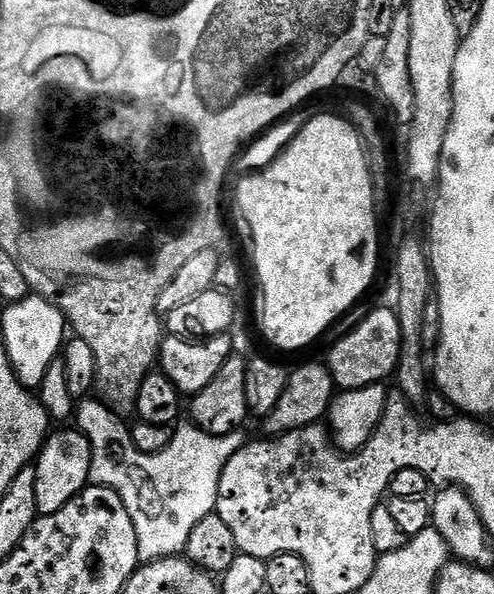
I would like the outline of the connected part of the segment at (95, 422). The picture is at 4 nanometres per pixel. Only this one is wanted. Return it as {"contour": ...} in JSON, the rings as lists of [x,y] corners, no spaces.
{"contour":[[[92,399],[89,403],[80,403],[78,410],[74,415],[75,422],[77,423],[79,430],[87,433],[94,446],[93,452],[93,467],[92,467],[92,478],[91,480],[103,487],[115,487],[117,489],[132,489],[135,495],[138,497],[138,505],[144,510],[144,523],[142,525],[142,530],[139,539],[139,553],[140,558],[143,562],[152,562],[158,559],[167,559],[167,558],[175,558],[179,556],[182,552],[187,550],[188,543],[190,541],[190,534],[197,528],[197,525],[200,524],[203,517],[207,515],[213,514],[217,510],[218,504],[221,500],[220,497],[220,479],[224,476],[224,469],[227,466],[228,462],[232,459],[232,456],[236,454],[237,451],[240,450],[241,447],[245,446],[246,439],[243,439],[240,436],[240,433],[233,433],[230,435],[213,435],[213,433],[209,431],[205,431],[205,429],[201,427],[197,427],[195,425],[189,426],[189,431],[184,431],[175,436],[173,438],[172,443],[167,447],[165,451],[160,451],[158,454],[147,454],[145,451],[138,450],[135,445],[135,439],[132,436],[131,428],[129,424],[125,424],[110,408],[106,407],[104,404],[99,403],[98,400]]]}

